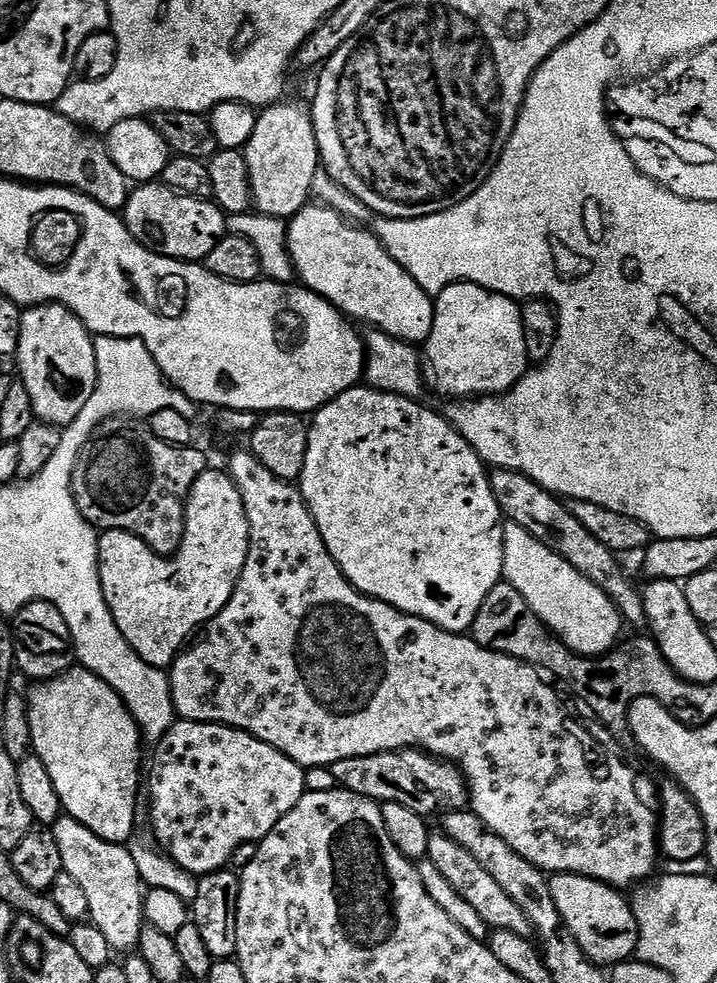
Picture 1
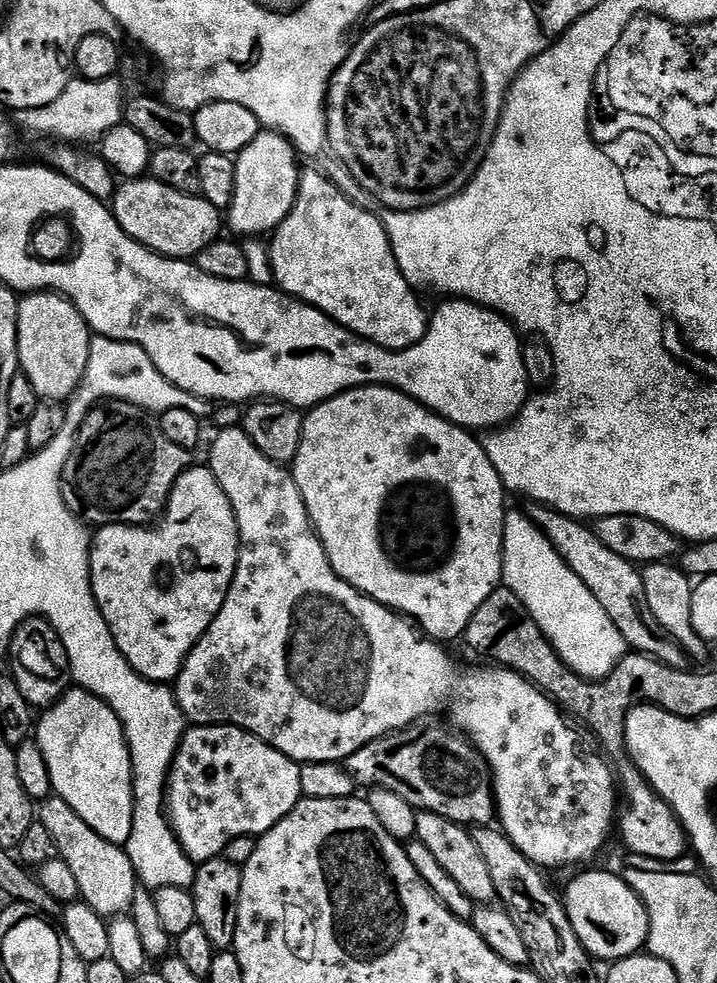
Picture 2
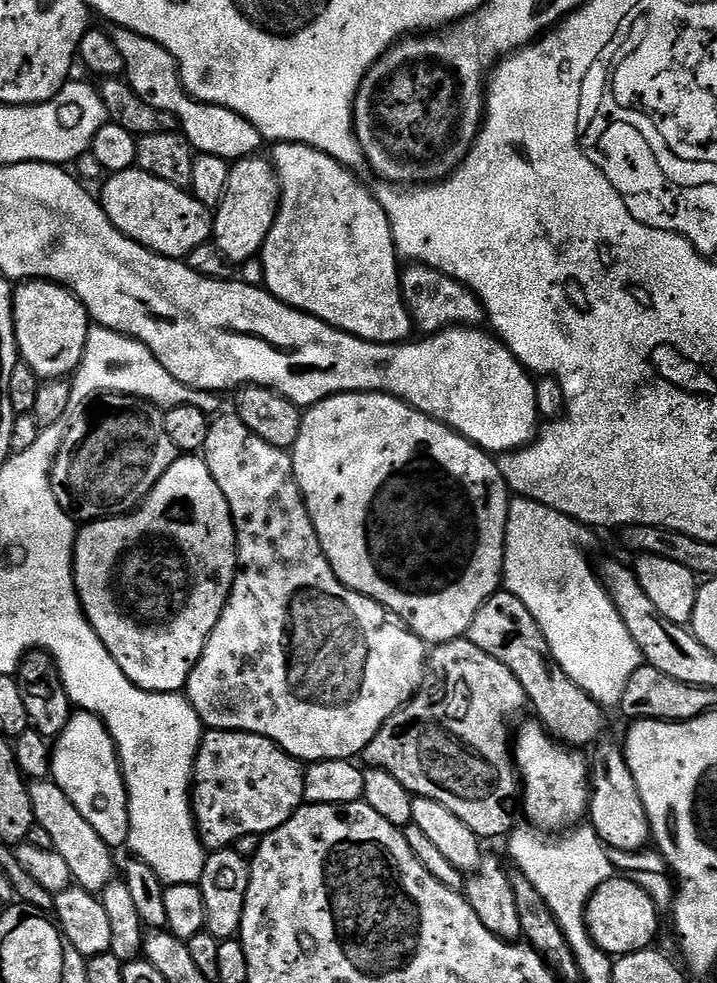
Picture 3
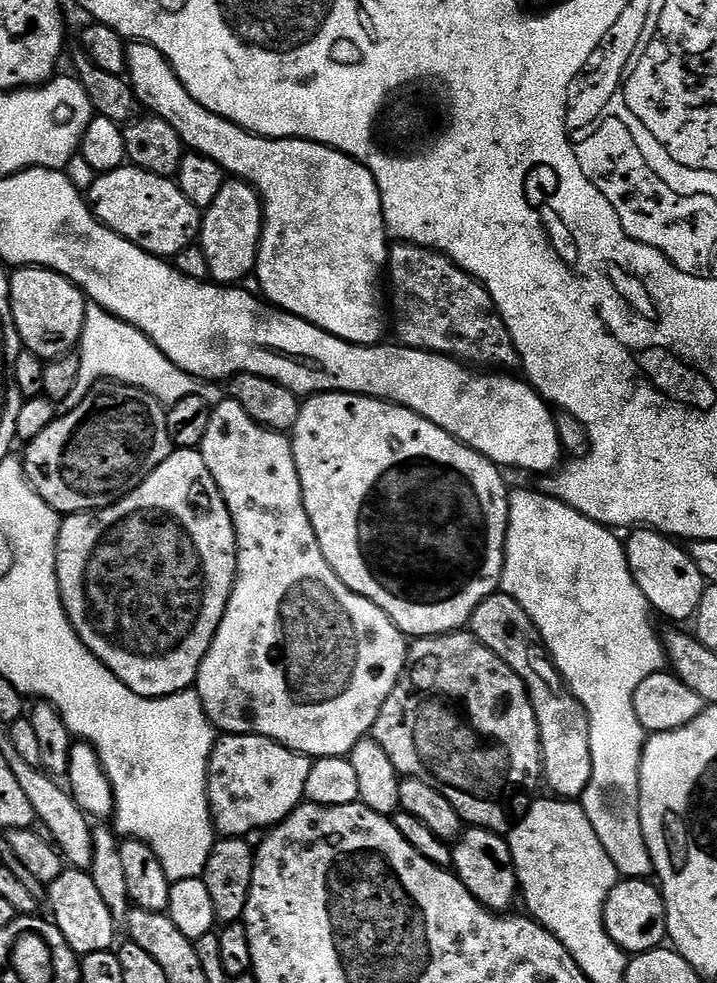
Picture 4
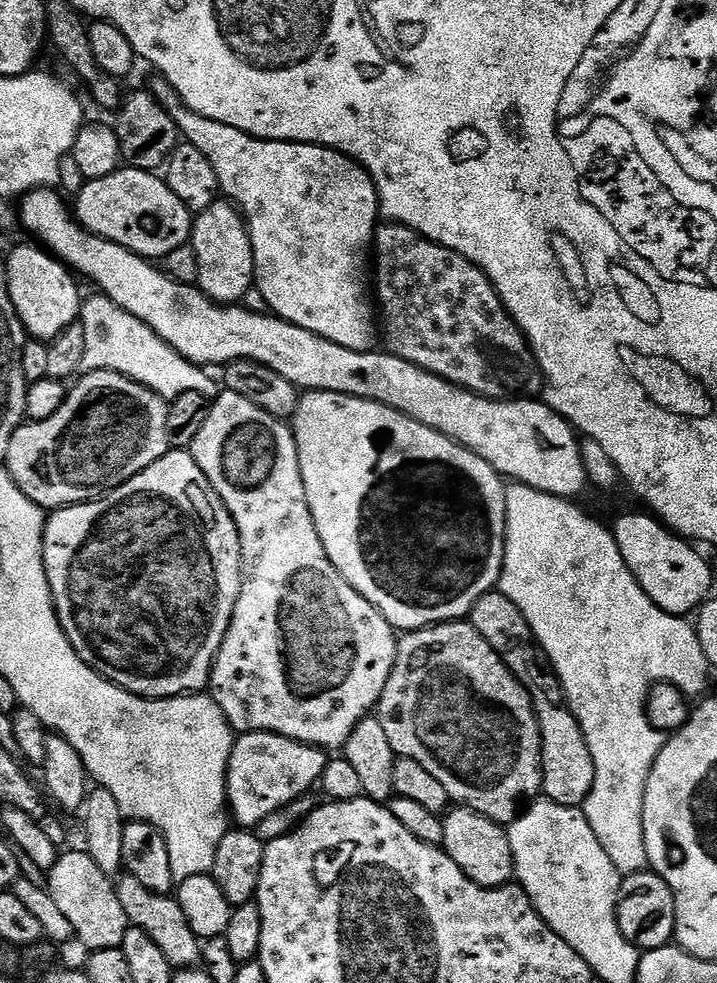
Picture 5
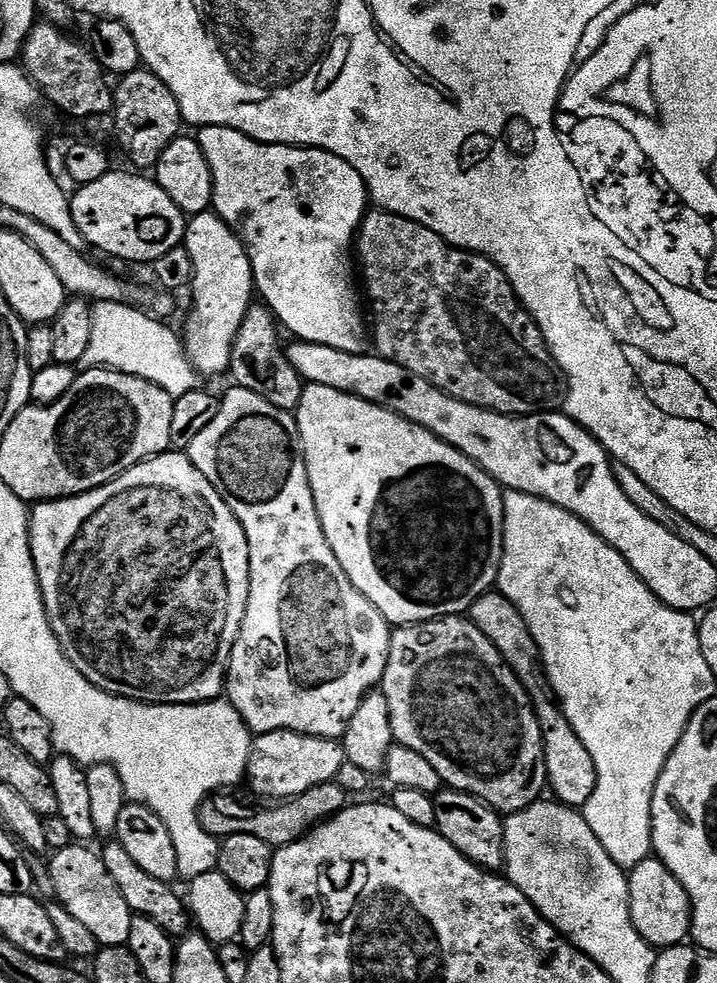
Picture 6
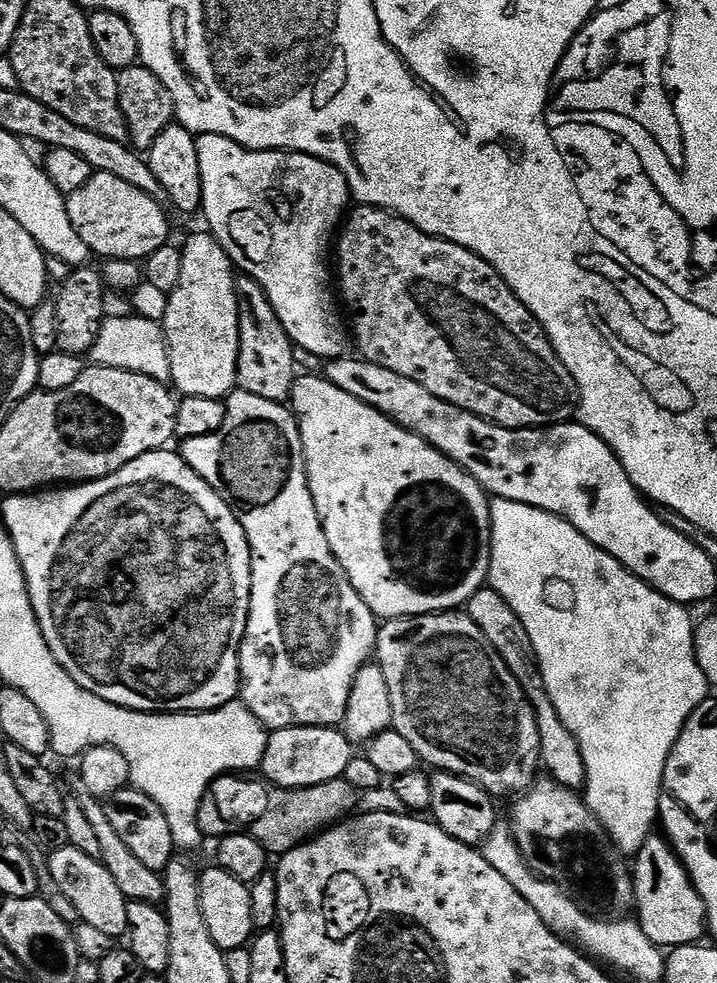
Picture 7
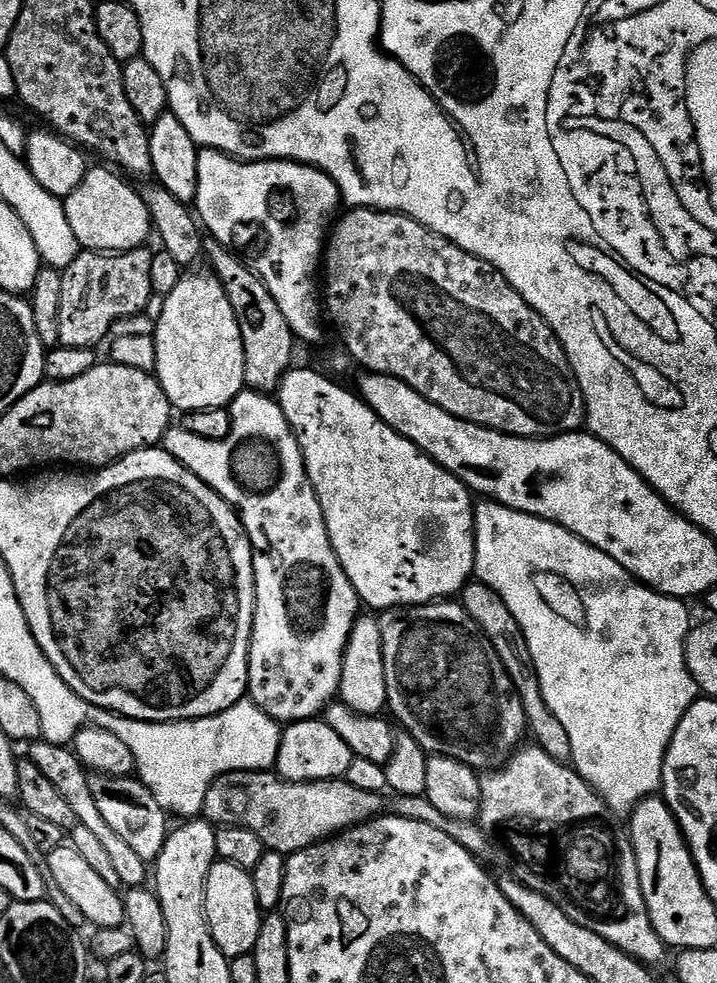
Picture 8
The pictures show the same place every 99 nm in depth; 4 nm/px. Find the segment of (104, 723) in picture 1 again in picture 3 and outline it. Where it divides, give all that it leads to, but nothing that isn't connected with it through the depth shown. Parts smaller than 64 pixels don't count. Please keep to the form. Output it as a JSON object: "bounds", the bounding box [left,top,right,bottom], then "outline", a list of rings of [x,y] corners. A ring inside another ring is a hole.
{"bounds":[51,711,130,850],"outline":[[[73,711],[72,717],[64,724],[60,736],[55,737],[52,749],[52,774],[51,779],[74,802],[74,807],[90,826],[94,826],[98,838],[106,842],[113,850],[123,849],[128,842],[128,831],[130,830],[130,814],[128,813],[128,791],[124,785],[124,774],[120,770],[120,756],[116,752],[116,744],[112,741],[108,728],[94,714]]]}

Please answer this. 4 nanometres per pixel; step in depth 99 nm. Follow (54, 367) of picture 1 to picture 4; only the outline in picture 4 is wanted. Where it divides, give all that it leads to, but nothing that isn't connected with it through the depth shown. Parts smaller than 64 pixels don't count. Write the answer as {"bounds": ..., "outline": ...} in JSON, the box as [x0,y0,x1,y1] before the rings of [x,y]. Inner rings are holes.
{"bounds":[8,266,86,362],"outline":[[[20,266],[11,273],[8,289],[12,300],[12,317],[21,345],[27,351],[38,354],[38,358],[47,362],[69,355],[79,345],[80,335],[86,327],[86,297],[66,277],[48,268]]]}

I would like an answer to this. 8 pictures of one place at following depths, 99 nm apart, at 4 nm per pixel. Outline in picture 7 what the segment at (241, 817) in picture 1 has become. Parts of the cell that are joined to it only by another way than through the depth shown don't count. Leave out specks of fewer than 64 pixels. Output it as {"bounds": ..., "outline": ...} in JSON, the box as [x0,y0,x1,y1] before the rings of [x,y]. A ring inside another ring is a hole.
{"bounds":[259,724,354,789],"outline":[[[295,724],[292,728],[275,729],[269,735],[259,771],[264,772],[263,779],[269,785],[277,784],[277,789],[309,788],[322,782],[341,779],[353,755],[354,746],[344,737],[339,727],[315,728]]]}

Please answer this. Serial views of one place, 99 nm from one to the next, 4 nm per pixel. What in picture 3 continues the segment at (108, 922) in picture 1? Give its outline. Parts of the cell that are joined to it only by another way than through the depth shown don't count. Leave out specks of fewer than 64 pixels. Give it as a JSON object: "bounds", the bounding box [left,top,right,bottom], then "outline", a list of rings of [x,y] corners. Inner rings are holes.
{"bounds":[28,779,118,894],"outline":[[[51,779],[33,780],[28,784],[30,794],[30,806],[34,806],[34,818],[37,825],[49,836],[51,847],[56,849],[62,858],[66,858],[66,863],[70,866],[70,874],[73,881],[79,887],[85,888],[87,892],[99,894],[104,891],[104,887],[114,879],[118,872],[113,849],[109,848],[102,838],[98,838],[94,826],[78,814],[74,807],[74,802],[62,794],[62,790]]]}

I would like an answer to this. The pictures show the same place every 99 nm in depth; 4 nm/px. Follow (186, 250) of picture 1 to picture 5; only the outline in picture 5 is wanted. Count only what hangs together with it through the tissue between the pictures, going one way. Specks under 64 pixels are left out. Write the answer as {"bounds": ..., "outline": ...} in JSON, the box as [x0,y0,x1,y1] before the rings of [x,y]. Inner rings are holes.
{"bounds":[74,166,193,262],"outline":[[[124,166],[119,172],[87,181],[83,186],[76,208],[74,204],[74,215],[80,225],[136,256],[160,262],[170,250],[178,250],[178,246],[192,239],[193,213],[159,175]]]}

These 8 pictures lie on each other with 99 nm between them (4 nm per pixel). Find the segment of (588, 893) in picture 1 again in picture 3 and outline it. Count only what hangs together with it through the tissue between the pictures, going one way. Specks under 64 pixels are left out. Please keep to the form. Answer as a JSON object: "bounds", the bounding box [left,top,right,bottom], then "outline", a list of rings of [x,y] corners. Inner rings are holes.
{"bounds":[587,878,661,958],"outline":[[[613,878],[607,880],[590,898],[587,906],[588,933],[601,950],[613,958],[619,958],[626,952],[642,952],[653,947],[656,931],[660,928],[661,909],[636,884],[632,878]]]}

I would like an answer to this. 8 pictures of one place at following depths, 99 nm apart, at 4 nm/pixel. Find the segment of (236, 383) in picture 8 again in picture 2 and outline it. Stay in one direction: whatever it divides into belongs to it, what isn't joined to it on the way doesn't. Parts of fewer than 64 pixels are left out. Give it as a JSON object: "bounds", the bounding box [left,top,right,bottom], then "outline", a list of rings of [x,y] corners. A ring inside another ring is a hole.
{"bounds":[226,130,302,238],"outline":[[[262,130],[238,153],[235,161],[234,194],[226,209],[227,231],[229,228],[233,232],[229,233],[236,238],[267,237],[296,204],[302,171],[296,145],[278,132]]]}

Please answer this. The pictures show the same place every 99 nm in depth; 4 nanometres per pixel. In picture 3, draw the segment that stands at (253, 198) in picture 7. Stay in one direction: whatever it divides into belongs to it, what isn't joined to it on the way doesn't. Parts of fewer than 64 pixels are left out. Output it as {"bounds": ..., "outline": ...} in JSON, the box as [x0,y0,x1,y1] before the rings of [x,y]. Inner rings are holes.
{"bounds":[110,27,414,344],"outline":[[[113,27],[110,35],[114,46],[118,46],[122,54],[126,79],[138,98],[142,98],[146,106],[154,106],[154,110],[166,110],[166,114],[174,114],[179,131],[197,153],[214,154],[229,162],[252,158],[259,153],[256,151],[262,145],[262,137],[250,121],[234,110],[217,104],[203,104],[189,96],[184,83],[180,81],[180,66],[170,50],[129,28]],[[280,142],[270,155],[280,183],[280,211],[264,243],[262,261],[263,287],[299,312],[308,312],[314,318],[325,320],[330,327],[339,328],[369,340],[371,344],[398,344],[409,339],[414,332],[410,314],[400,297],[401,265],[398,263],[394,238],[386,210],[378,206],[372,189],[361,182],[348,168],[334,158],[309,144]]]}

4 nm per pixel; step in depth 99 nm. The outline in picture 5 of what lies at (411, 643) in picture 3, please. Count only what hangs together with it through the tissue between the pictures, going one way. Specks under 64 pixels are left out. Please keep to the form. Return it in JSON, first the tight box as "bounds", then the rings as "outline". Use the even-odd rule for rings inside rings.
{"bounds":[190,390,398,749],"outline":[[[224,390],[215,397],[210,410],[210,418],[206,418],[206,426],[202,426],[202,430],[198,430],[198,438],[194,438],[190,451],[198,462],[202,474],[206,474],[206,478],[222,498],[226,510],[234,518],[236,529],[240,535],[243,580],[232,621],[226,630],[226,638],[212,664],[212,683],[210,685],[212,700],[228,719],[228,725],[237,733],[277,732],[280,736],[298,740],[302,744],[312,744],[315,748],[343,749],[344,745],[348,743],[352,731],[371,713],[368,711],[371,708],[373,711],[380,703],[382,690],[386,690],[386,682],[396,665],[398,636],[386,617],[373,604],[366,602],[366,598],[362,598],[362,594],[358,594],[358,590],[354,590],[354,586],[350,586],[350,582],[346,582],[346,578],[342,578],[342,574],[338,574],[338,570],[330,562],[330,558],[322,546],[322,538],[318,538],[318,530],[314,526],[310,506],[306,502],[306,490],[298,462],[296,435],[292,433],[291,427],[285,421],[266,414],[266,410],[262,410],[262,406],[254,406],[254,402],[242,398],[242,394],[234,394]]]}

